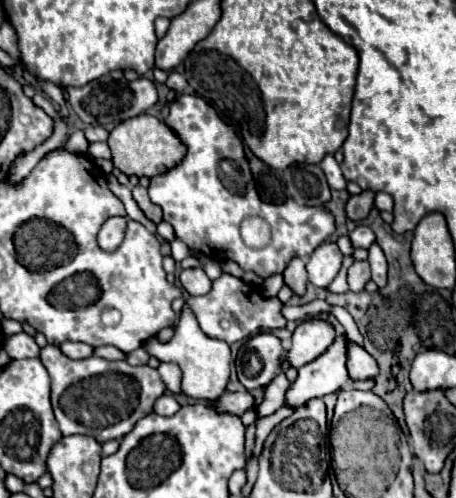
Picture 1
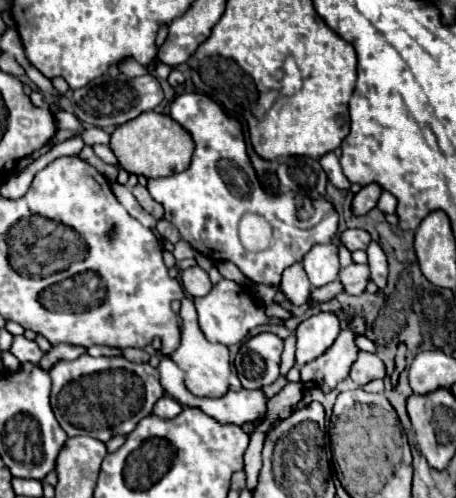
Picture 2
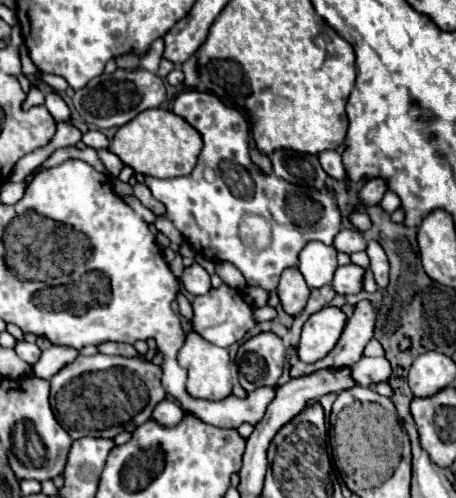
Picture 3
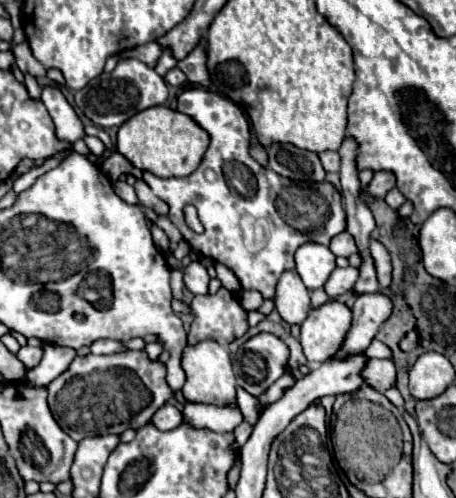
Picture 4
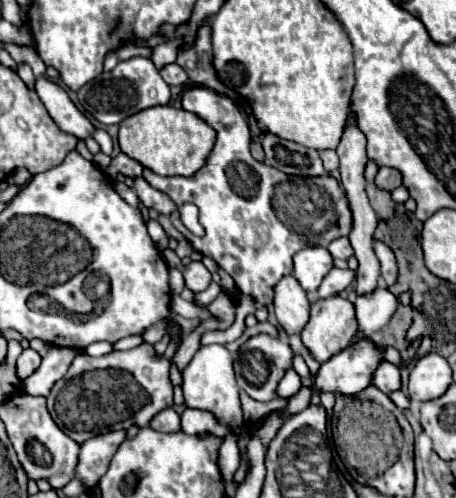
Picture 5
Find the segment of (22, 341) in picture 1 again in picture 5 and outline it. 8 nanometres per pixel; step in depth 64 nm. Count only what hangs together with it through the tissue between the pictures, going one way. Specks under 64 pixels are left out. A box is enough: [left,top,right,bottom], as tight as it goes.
[18,348,40,380]

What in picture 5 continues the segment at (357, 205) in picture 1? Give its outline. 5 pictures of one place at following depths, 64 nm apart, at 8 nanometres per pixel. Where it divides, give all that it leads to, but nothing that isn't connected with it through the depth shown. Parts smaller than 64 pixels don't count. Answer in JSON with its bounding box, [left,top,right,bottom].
[376,166,402,190]

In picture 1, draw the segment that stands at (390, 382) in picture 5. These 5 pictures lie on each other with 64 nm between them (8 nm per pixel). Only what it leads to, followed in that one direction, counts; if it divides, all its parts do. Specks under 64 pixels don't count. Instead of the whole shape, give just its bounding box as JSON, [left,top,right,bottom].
[348,342,378,380]

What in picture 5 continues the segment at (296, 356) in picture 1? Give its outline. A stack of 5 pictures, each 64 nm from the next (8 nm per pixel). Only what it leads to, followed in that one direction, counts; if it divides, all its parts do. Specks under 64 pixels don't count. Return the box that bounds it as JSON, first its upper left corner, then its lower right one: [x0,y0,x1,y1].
[300,294,358,362]

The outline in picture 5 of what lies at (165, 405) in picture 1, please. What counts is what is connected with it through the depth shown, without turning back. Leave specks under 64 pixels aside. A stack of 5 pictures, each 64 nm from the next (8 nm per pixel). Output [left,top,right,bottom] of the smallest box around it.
[150,408,180,434]

